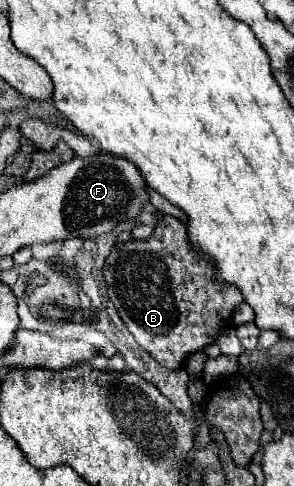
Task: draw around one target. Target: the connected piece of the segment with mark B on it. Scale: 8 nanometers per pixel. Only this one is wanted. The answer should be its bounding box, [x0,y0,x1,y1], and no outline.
[103,214,243,368]

